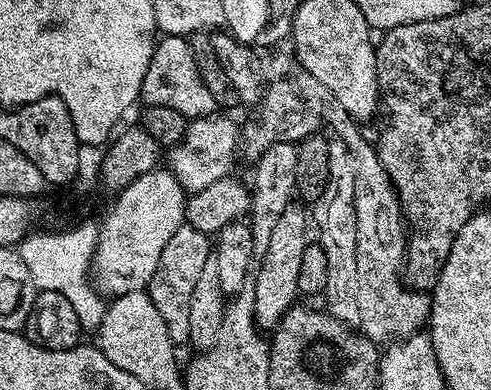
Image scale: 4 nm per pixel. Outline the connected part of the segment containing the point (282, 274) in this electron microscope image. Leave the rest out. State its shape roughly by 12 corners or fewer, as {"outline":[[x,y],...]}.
{"outline":[[290,204],[251,282],[255,320],[276,328],[298,301],[311,230]]}

